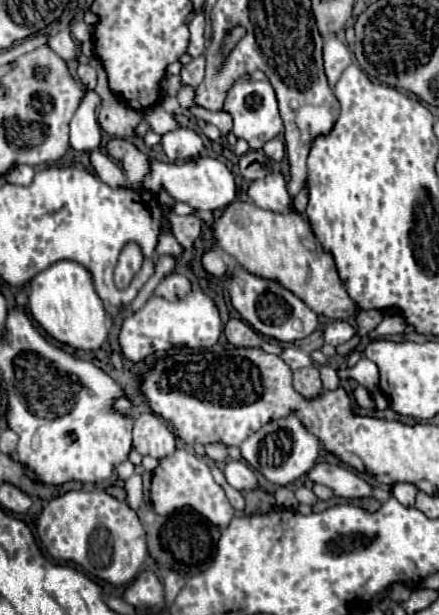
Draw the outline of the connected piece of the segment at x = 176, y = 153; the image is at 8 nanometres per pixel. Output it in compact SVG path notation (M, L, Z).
M177 128L173 132L163 134L161 146L171 162L175 160L189 160L197 158L203 150L203 140L191 128Z

